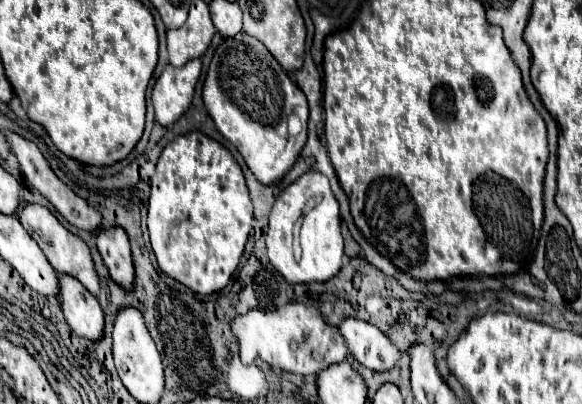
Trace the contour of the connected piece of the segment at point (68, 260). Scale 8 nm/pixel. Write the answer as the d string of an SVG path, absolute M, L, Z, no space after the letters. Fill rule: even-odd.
M24 205L18 211L18 219L24 225L24 229L30 233L30 237L38 243L38 247L44 251L44 255L48 257L48 261L52 263L52 267L58 273L66 273L74 279L78 279L92 295L98 295L100 291L100 281L98 281L98 273L94 267L94 259L90 253L90 247L74 233L70 233L46 207L42 205Z

